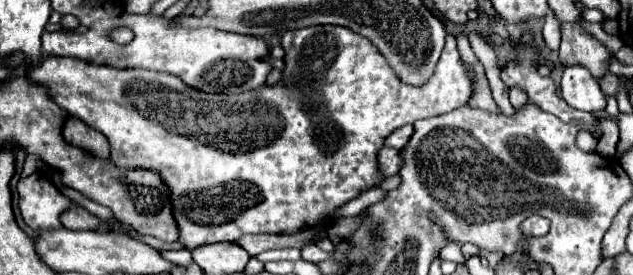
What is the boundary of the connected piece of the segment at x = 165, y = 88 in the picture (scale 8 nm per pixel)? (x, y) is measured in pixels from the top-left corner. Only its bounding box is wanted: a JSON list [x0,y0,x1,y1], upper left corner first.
[27,25,471,251]

